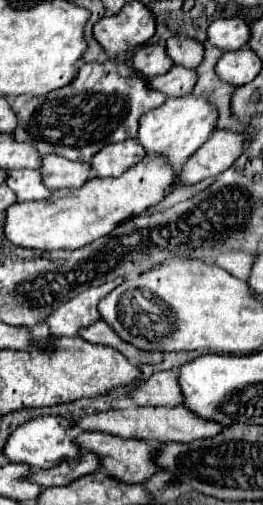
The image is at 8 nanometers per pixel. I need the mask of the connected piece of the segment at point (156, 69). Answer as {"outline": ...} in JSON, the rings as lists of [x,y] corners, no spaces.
{"outline":[[[143,45],[133,55],[133,69],[145,77],[151,79],[155,75],[163,75],[171,69],[171,59],[165,53],[163,45]]]}

